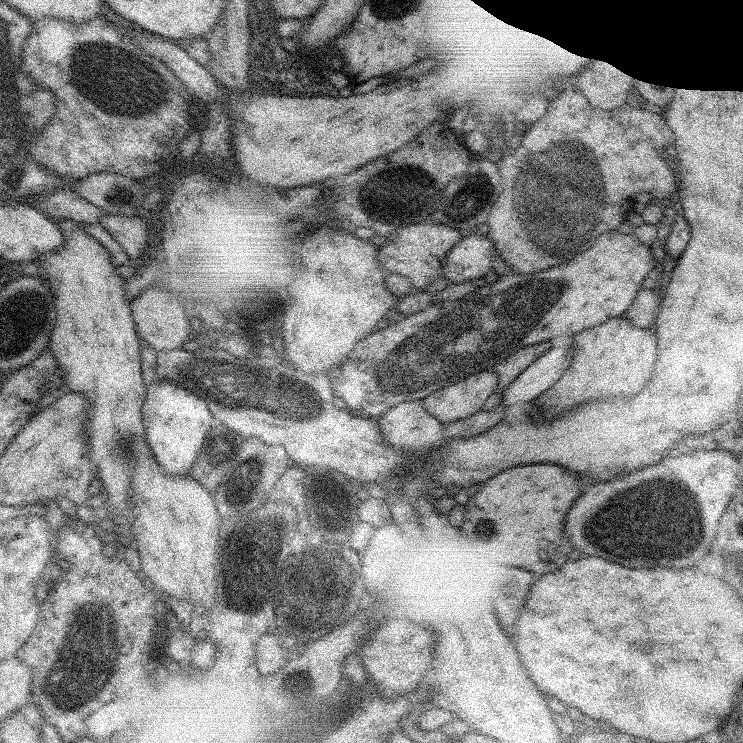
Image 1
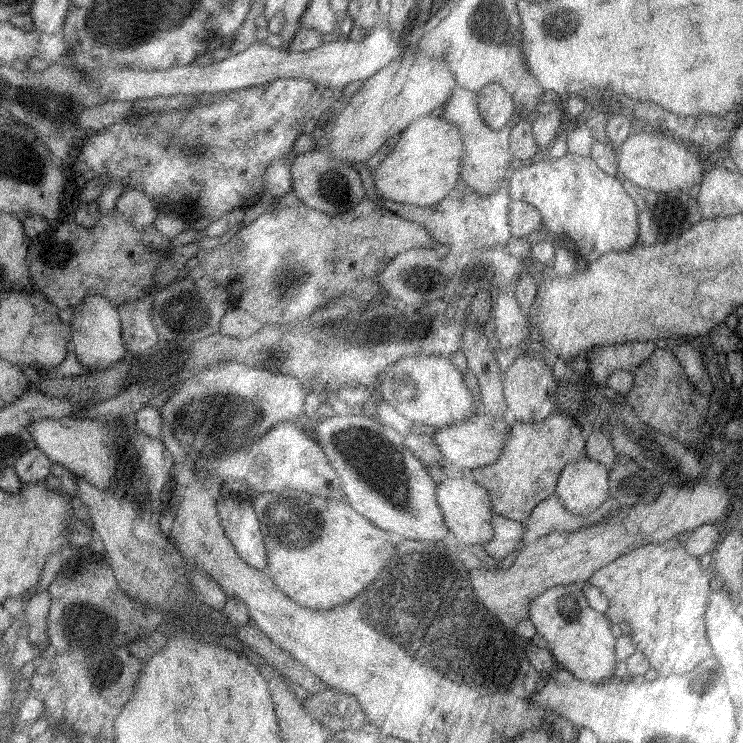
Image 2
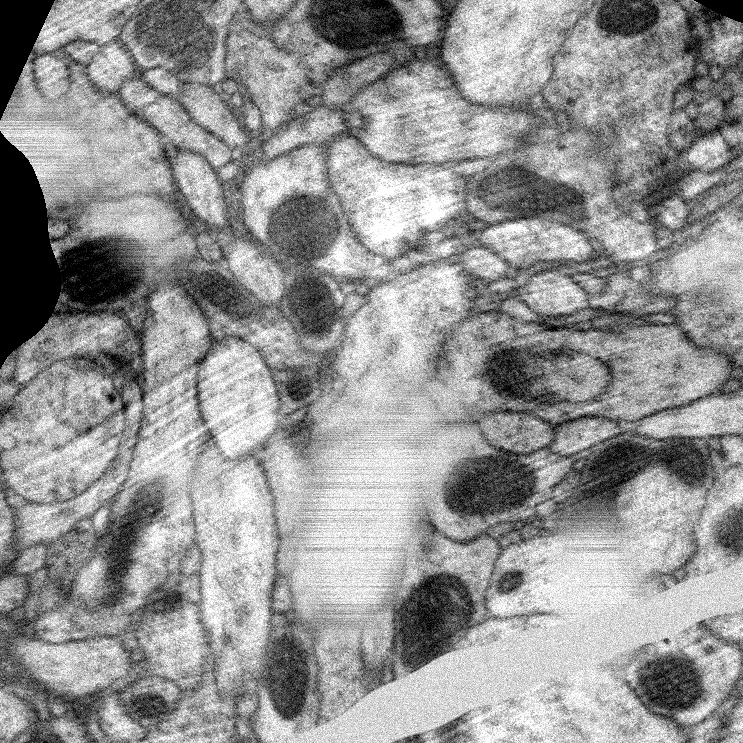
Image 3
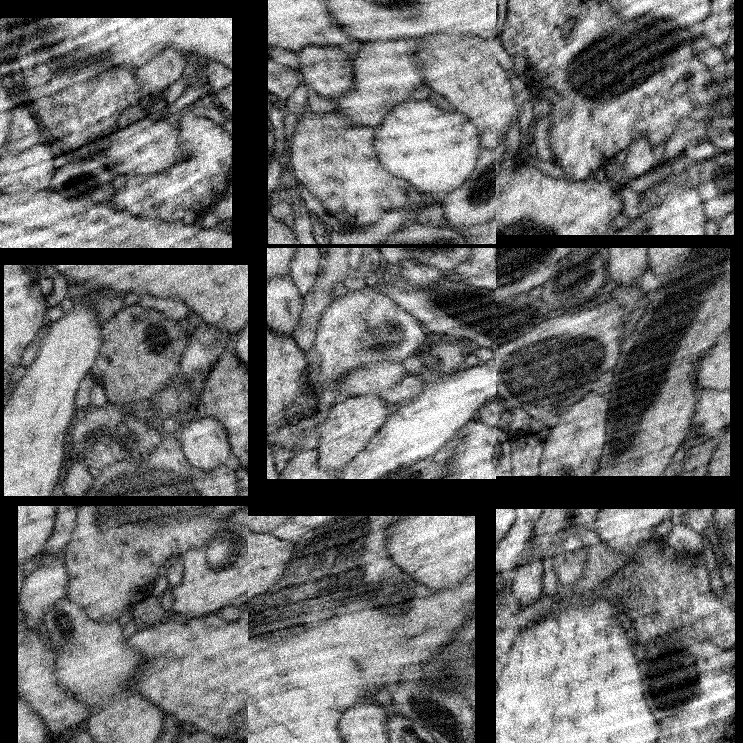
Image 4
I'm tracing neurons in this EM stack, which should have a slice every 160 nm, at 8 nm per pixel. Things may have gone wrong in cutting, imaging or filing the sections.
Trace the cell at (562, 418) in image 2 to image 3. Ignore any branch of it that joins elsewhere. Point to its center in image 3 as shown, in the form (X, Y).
(521, 242)

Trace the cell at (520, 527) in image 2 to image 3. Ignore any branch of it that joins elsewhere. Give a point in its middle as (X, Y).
(575, 439)

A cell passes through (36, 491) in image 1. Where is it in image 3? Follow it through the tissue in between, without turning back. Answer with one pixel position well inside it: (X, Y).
(113, 340)

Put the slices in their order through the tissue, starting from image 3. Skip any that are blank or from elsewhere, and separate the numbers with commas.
3, 1, 4, 2

